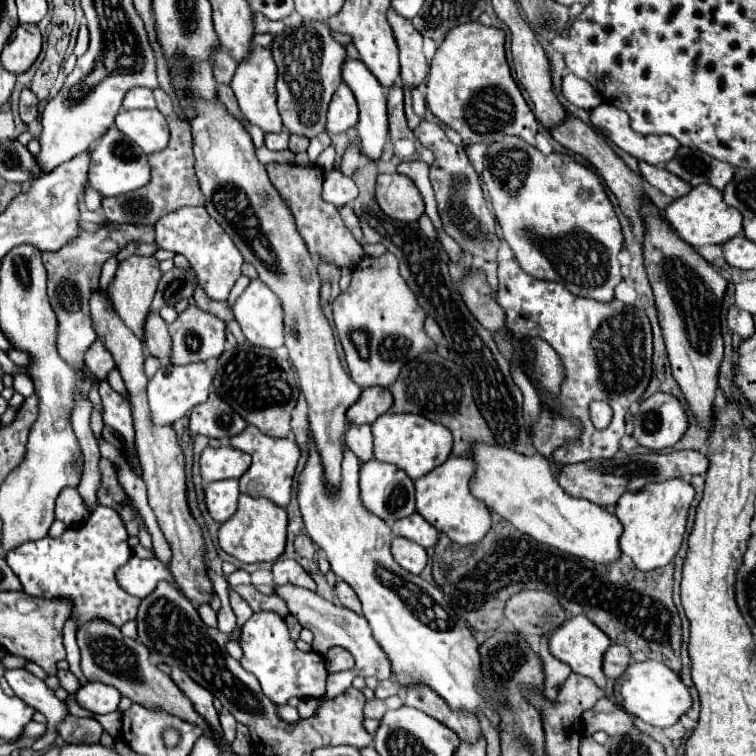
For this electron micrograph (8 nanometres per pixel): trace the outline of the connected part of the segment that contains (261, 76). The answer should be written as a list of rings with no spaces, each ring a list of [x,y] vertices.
[[[253,46],[249,58],[237,66],[237,72],[235,72],[233,80],[231,80],[231,88],[233,88],[235,96],[237,96],[241,112],[245,114],[245,118],[251,124],[259,126],[264,133],[277,133],[283,130],[281,116],[277,112],[275,82],[277,82],[277,67],[273,62],[273,56],[271,56],[269,48],[263,48],[263,46]]]

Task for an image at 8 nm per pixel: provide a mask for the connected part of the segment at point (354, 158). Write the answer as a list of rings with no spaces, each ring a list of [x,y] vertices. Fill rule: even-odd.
[[[349,146],[349,150],[345,152],[345,158],[343,158],[341,172],[347,174],[347,176],[351,176],[359,166],[361,166],[361,154],[359,154],[359,150],[353,148],[353,146]]]

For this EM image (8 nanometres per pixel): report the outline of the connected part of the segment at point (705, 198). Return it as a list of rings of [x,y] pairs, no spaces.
[[[701,184],[693,188],[681,200],[671,202],[665,208],[665,218],[671,222],[675,232],[693,248],[701,248],[707,244],[725,244],[727,240],[739,236],[743,232],[743,216],[737,208],[731,208],[723,202],[723,196],[717,188],[709,184]]]

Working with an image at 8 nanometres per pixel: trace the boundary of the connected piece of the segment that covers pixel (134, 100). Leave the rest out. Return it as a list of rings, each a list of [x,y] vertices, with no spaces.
[[[131,88],[125,98],[123,98],[123,108],[133,110],[133,108],[155,108],[153,92],[149,88]]]

